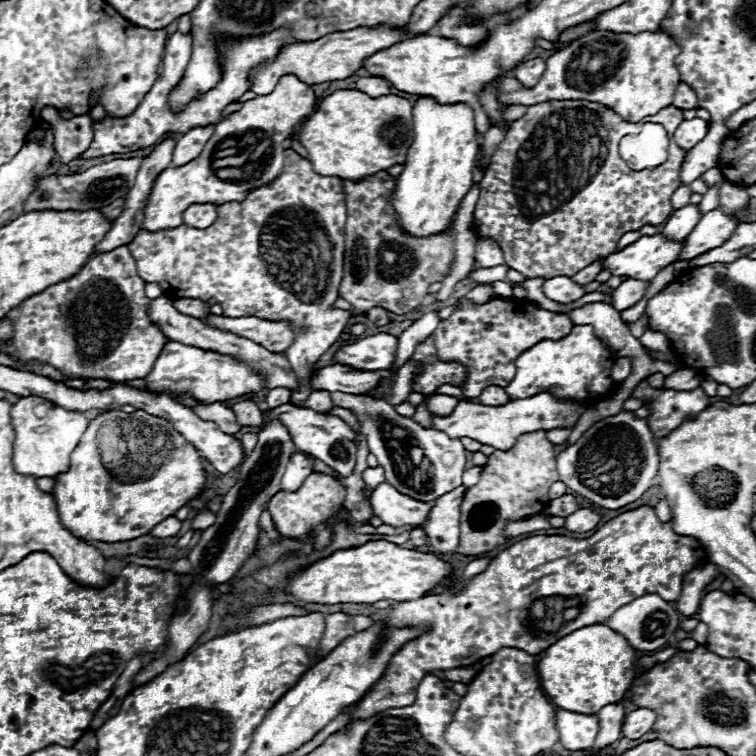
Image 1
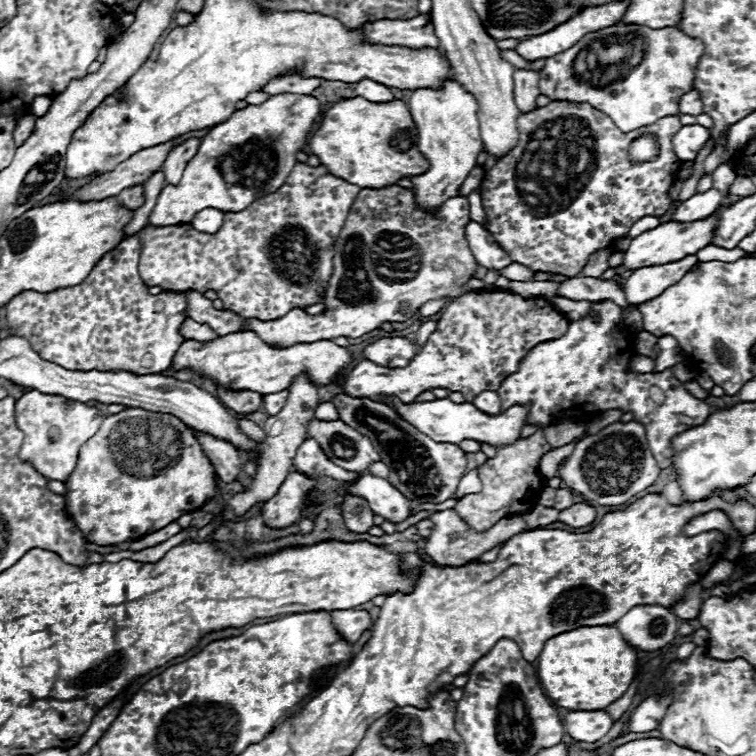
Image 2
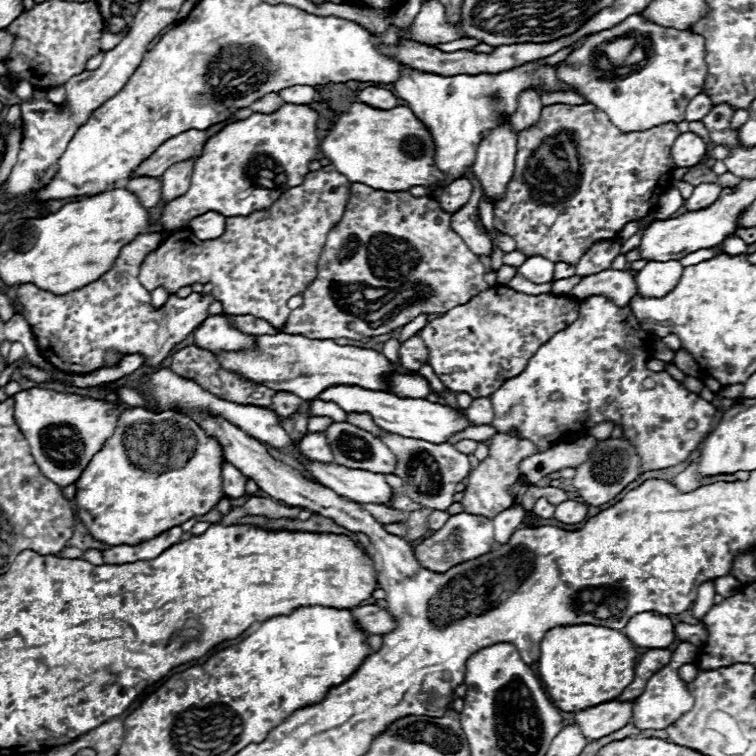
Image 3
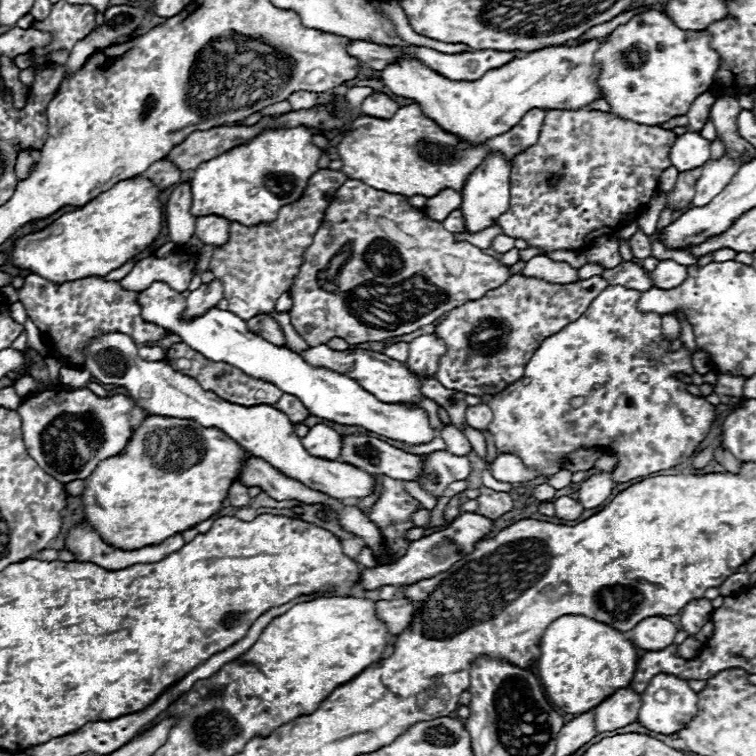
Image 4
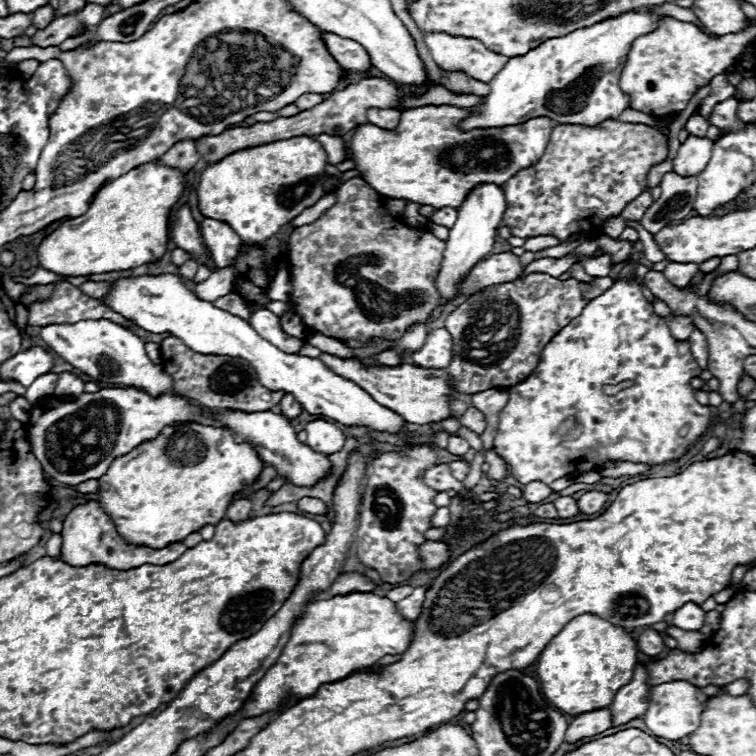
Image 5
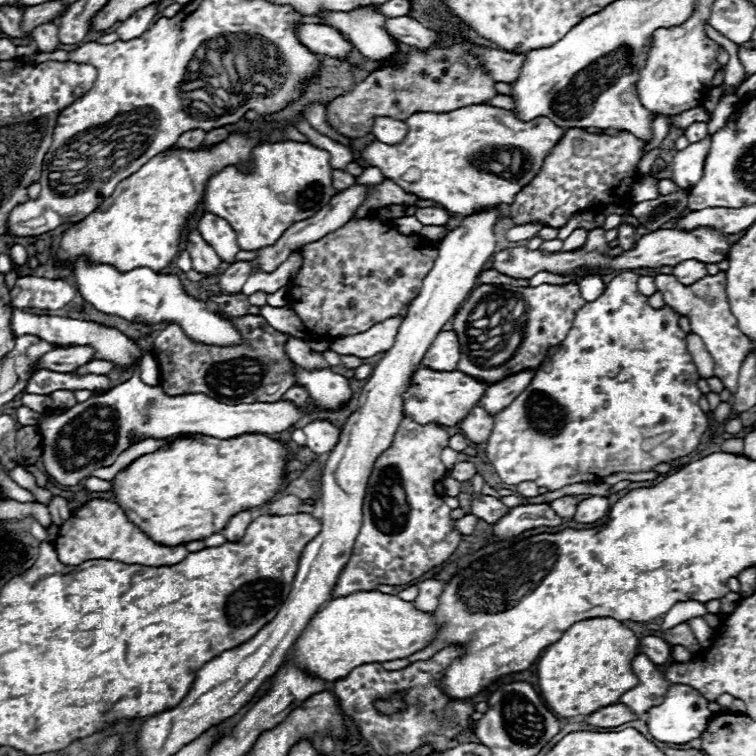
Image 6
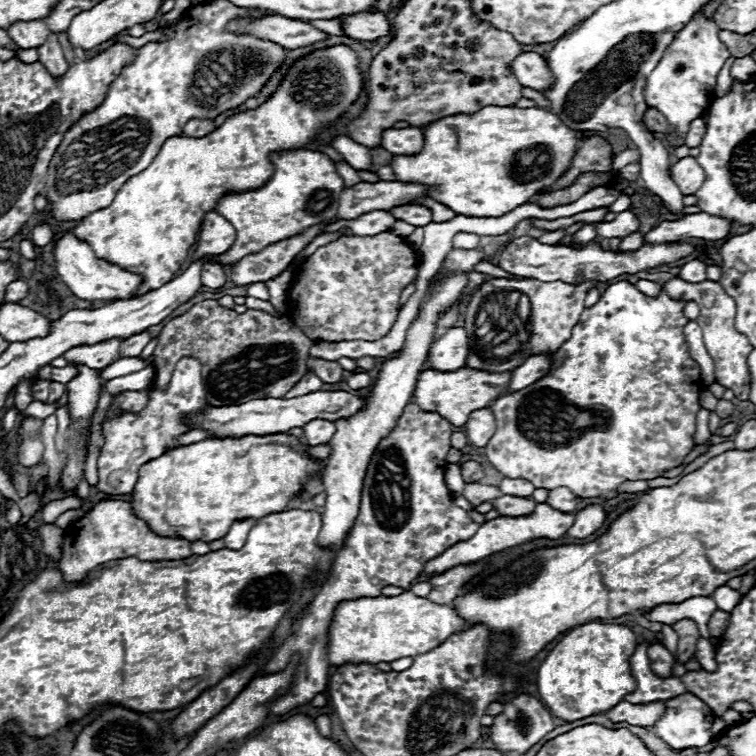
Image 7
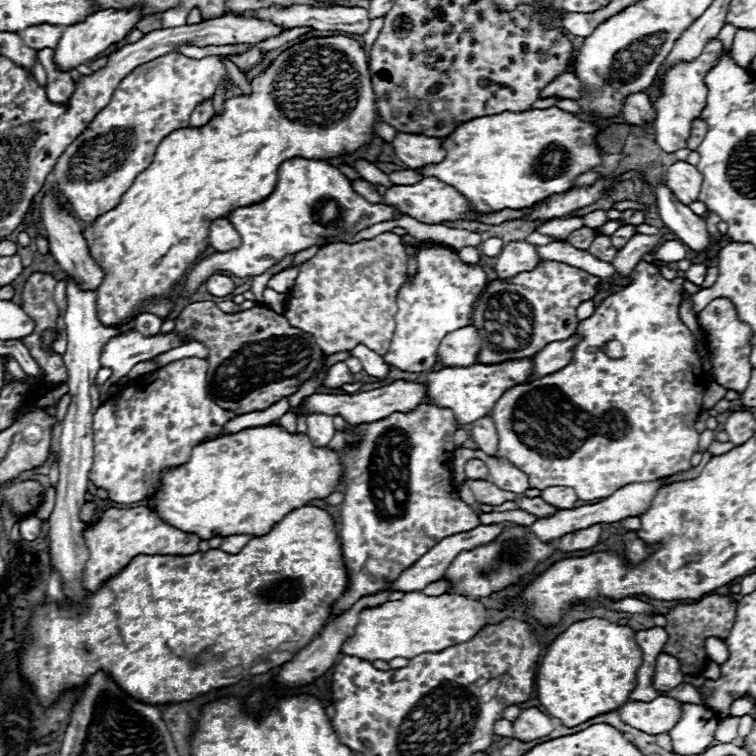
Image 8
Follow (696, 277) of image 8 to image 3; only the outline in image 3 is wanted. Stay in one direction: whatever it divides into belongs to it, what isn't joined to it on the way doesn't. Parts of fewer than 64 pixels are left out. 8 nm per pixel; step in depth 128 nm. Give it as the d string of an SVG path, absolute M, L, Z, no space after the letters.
M678 260L668 262L648 262L640 272L636 272L636 284L638 294L642 296L664 296L678 284L682 276L682 264Z

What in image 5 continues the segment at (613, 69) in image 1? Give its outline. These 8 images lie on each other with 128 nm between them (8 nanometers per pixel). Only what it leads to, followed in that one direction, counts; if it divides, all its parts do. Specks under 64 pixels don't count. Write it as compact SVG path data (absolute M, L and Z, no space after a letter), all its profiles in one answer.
M666 18L654 32L634 40L620 76L620 88L630 94L632 108L638 112L646 112L650 116L680 112L702 86L738 60L744 44L752 38L754 36L750 34L736 34L712 40L694 24Z

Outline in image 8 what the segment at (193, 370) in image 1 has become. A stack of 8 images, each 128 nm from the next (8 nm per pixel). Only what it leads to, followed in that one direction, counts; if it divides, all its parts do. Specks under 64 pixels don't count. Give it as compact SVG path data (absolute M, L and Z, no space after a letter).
M532 358L506 360L502 364L472 364L468 368L444 368L428 374L430 402L440 408L450 408L458 424L472 424L482 416L490 416L490 410L500 396L514 384L524 384L534 370Z

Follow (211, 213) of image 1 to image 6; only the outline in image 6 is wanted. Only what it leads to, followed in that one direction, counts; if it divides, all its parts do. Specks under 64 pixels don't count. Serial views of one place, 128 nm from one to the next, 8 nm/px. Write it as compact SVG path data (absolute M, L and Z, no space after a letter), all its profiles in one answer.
M204 212L204 216L198 220L198 232L210 244L220 260L224 262L234 262L234 256L238 254L238 242L236 242L236 232L230 228L226 220L220 216L214 216L210 212Z

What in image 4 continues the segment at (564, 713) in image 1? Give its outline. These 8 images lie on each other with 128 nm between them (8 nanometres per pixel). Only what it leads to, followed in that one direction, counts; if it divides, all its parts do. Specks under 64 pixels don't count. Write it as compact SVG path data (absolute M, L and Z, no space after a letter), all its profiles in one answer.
M630 686L620 688L618 692L614 692L614 696L606 698L600 706L594 708L596 730L610 732L610 730L624 728L636 722L640 708L642 708L642 696L634 692Z

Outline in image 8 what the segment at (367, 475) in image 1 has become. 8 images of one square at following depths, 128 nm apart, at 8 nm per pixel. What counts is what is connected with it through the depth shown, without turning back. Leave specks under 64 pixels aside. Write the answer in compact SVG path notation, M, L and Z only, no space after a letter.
M310 414L306 418L308 424L308 436L312 440L314 446L328 446L328 442L334 436L334 424L332 424L332 416L326 414Z

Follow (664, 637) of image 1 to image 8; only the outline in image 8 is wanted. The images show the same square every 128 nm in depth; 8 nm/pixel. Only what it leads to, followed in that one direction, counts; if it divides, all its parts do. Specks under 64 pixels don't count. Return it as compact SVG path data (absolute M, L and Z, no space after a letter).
M660 654L656 658L656 668L654 668L654 688L658 692L670 692L678 684L684 682L684 674L680 670L680 664L674 656L670 654Z

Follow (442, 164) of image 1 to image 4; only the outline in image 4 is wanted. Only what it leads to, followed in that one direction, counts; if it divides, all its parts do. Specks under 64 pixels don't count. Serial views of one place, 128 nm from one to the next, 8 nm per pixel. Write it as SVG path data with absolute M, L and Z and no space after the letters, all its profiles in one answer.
M594 38L594 40L582 42L582 44L566 42L560 46L546 46L546 48L528 52L522 58L514 58L500 68L492 68L478 80L460 80L460 82L440 76L438 72L434 72L432 68L428 68L426 64L422 64L420 60L416 60L412 56L404 56L404 58L398 58L396 62L388 64L382 70L382 80L392 90L392 94L396 94L400 98L412 98L416 104L420 104L424 114L428 118L432 118L440 128L478 144L478 142L484 142L486 138L508 132L512 126L516 126L522 120L522 116L530 108L582 110L582 108L590 106L592 102L604 98L602 90L596 84L598 72L602 68L600 64L594 64L594 52L598 50L598 44L600 44L600 40Z

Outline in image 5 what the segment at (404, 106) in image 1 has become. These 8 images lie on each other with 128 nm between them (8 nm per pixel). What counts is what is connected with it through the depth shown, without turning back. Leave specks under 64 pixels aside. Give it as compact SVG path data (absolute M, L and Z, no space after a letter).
M420 106L402 112L400 124L396 130L382 130L374 124L362 124L354 130L350 150L354 154L356 170L362 172L364 180L382 196L388 198L404 198L408 202L432 206L432 208L460 208L466 196L478 184L498 184L500 188L516 176L522 168L530 168L530 164L538 164L546 144L550 140L550 132L554 122L546 116L532 118L524 124L502 126L502 128L474 128L474 130L460 130L460 122L470 116L470 108L458 106Z

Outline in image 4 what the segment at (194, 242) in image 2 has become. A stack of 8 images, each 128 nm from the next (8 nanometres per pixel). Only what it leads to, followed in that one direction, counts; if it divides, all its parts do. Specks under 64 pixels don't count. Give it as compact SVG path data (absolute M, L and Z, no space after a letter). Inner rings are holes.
M328 168L318 170L310 178L304 196L298 202L294 202L290 206L284 206L278 212L278 218L276 218L274 224L246 228L242 224L232 222L230 240L222 248L214 248L212 262L210 262L210 268L208 268L208 270L214 272L214 276L218 280L222 280L224 298L228 300L228 310L230 312L234 312L236 316L242 316L242 320L248 320L248 318L256 316L258 312L270 312L278 320L280 328L284 330L288 348L294 350L294 352L300 352L300 354L310 346L292 328L290 316L286 312L278 314L274 310L274 304L276 304L280 294L290 290L292 280L298 274L298 266L302 262L302 254L304 254L306 246L312 242L314 232L322 224L324 212L326 212L328 204L332 202L336 190L346 180L348 180L348 176L344 172L328 170ZM186 252L170 254L168 258L144 258L130 270L128 276L120 280L122 288L130 288L134 292L148 288L152 282L166 282L174 290L184 292L192 276L196 274L196 256Z

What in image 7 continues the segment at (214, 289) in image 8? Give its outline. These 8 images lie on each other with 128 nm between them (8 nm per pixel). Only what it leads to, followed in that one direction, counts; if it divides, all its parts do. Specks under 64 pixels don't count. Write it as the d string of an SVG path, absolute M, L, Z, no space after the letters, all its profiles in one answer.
M208 262L202 268L202 284L208 288L220 288L226 284L226 274L218 262Z

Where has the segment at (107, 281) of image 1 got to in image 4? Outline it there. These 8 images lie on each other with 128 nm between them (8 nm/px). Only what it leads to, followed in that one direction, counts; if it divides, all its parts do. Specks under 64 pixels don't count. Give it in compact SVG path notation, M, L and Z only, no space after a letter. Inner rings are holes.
M30 274L26 276L24 286L18 290L18 300L24 304L28 318L40 328L40 332L48 340L52 352L64 358L68 364L82 366L82 348L88 346L98 330L124 332L132 336L138 346L146 346L148 342L164 336L164 328L142 320L140 306L136 304L136 294L138 292L122 290L118 282L104 282L100 278L54 284L38 274ZM212 280L208 284L200 284L196 290L190 292L184 316L190 318L190 316L196 316L196 314L204 314L212 306L216 306L222 298L224 298L224 288L222 288L220 280Z

